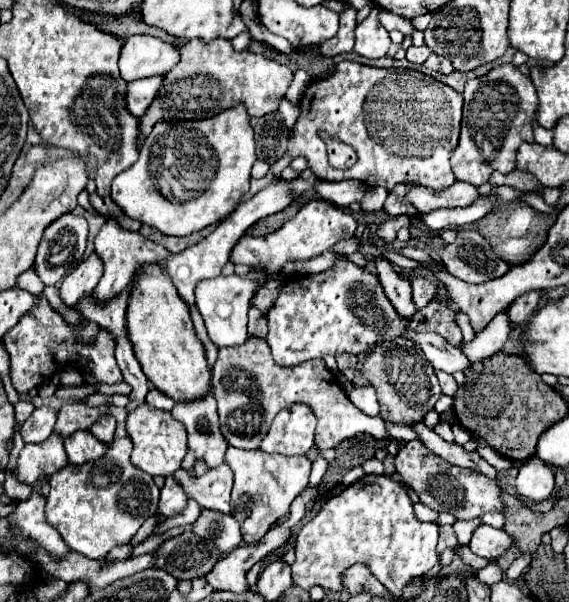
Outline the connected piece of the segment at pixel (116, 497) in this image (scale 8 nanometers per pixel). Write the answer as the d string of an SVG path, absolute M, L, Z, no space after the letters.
M116 438L102 458L80 466L68 464L50 476L50 494L44 512L46 522L60 532L74 552L86 558L104 560L112 548L128 544L142 522L158 510L160 490L150 474L132 464L130 454L132 440Z

